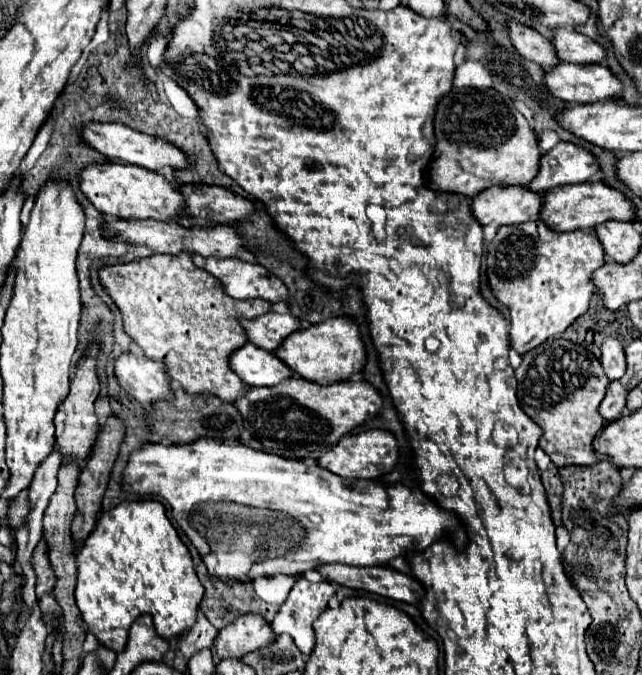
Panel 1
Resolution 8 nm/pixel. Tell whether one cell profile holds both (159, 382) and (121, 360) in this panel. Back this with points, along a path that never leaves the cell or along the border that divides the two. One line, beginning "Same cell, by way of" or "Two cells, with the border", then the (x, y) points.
Same cell, by way of (158, 384)

